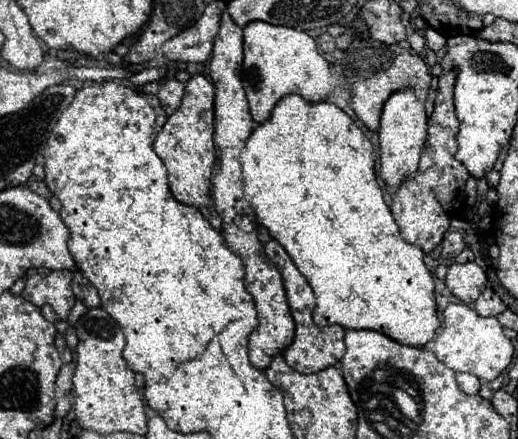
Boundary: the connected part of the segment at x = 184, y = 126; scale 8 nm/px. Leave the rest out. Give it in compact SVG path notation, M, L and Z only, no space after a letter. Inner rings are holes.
M198 74L190 78L186 83L186 93L182 99L180 109L176 109L162 131L154 139L154 151L162 159L162 163L168 169L168 187L170 193L180 201L188 203L192 207L198 207L204 215L204 219L214 227L222 227L222 219L216 213L212 205L212 179L214 179L214 167L218 163L218 147L214 143L214 85Z

